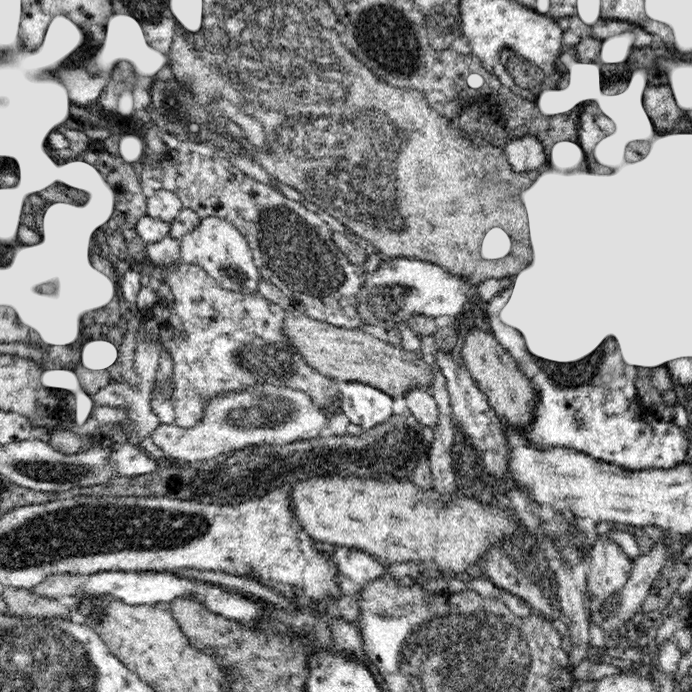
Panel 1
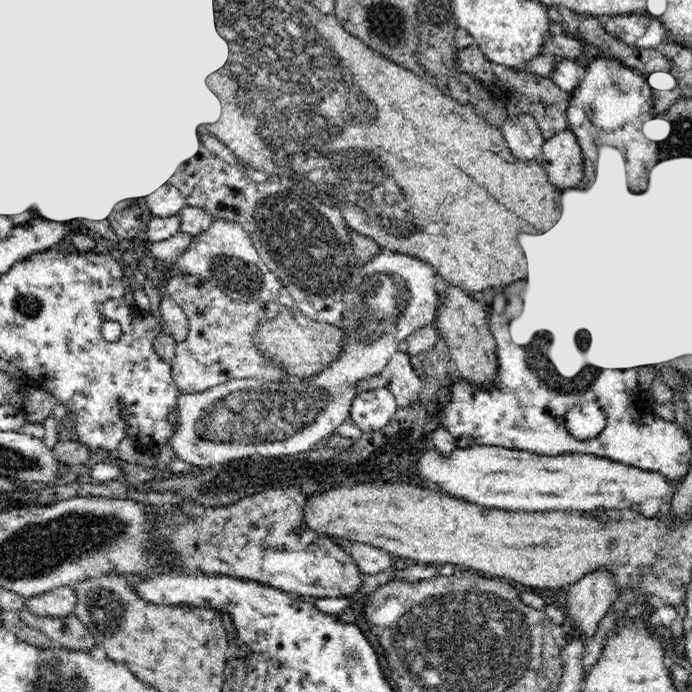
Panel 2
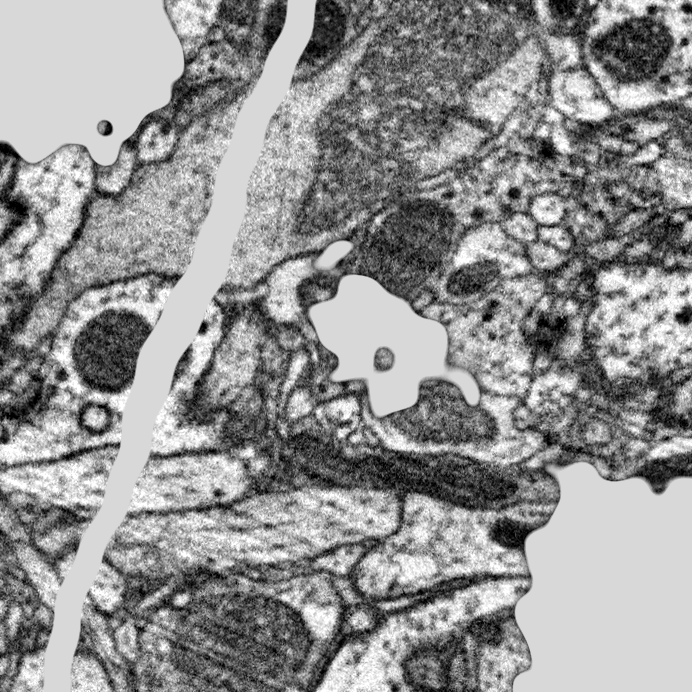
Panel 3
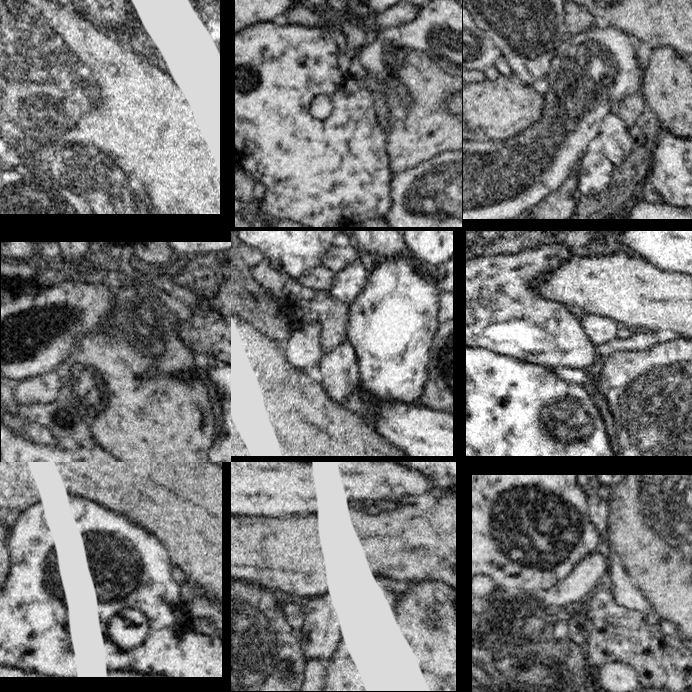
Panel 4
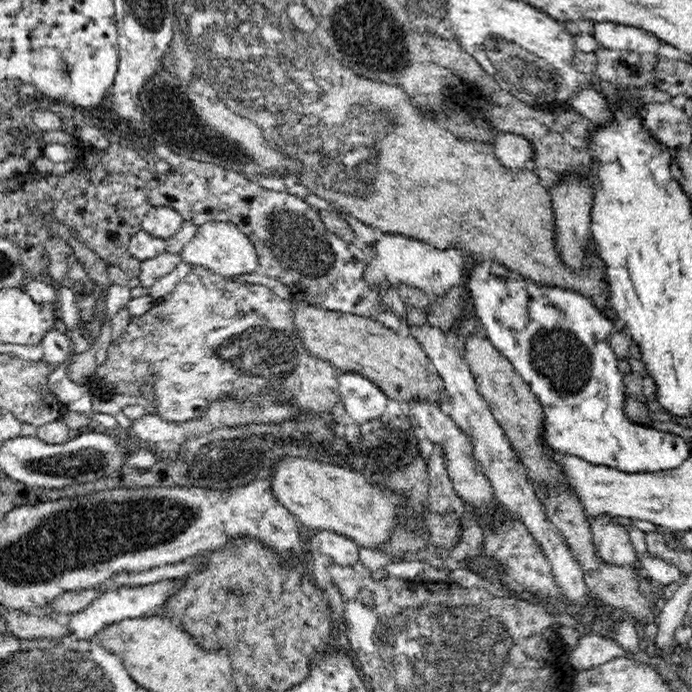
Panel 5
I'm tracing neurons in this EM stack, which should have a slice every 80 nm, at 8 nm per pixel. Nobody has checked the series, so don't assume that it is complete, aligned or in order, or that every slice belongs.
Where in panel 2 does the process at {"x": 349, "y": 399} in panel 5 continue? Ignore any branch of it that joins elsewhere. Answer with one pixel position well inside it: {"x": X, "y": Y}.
{"x": 372, "y": 410}

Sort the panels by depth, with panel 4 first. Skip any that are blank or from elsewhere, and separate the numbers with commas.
4, 2, 3, 1, 5

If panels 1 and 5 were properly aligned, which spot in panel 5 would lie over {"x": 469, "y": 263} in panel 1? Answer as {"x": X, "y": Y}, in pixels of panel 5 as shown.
{"x": 457, "y": 244}

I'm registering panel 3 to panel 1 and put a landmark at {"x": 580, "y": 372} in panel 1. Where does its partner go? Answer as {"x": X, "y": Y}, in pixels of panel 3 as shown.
{"x": 97, "y": 371}

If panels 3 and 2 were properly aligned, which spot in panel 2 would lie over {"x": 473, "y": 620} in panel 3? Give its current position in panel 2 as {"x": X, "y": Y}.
{"x": 227, "y": 617}

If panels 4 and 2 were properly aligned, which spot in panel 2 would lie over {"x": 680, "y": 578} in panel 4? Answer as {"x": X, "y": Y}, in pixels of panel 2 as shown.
{"x": 225, "y": 97}

